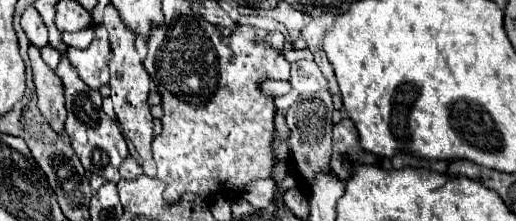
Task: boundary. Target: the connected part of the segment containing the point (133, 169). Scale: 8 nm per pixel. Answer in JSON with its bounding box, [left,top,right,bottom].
[120,157,142,179]

